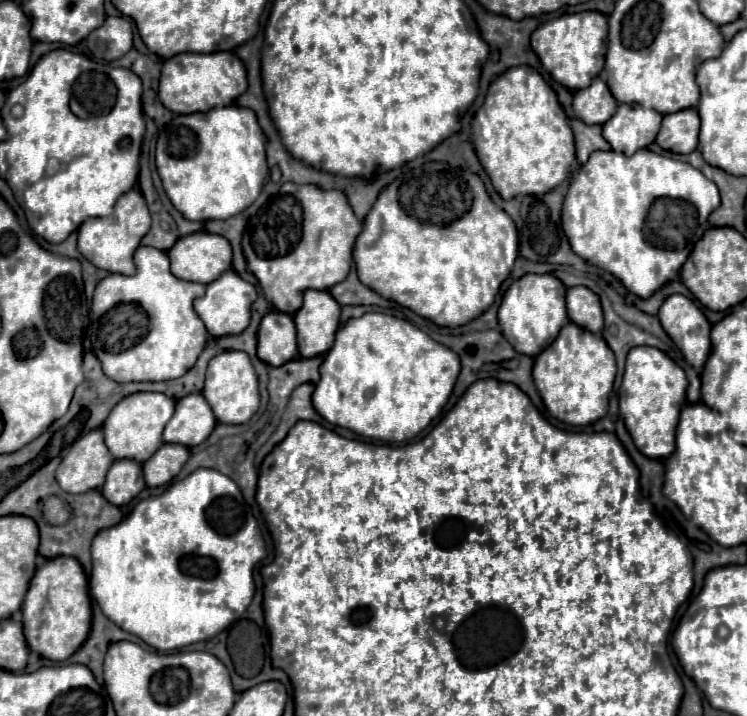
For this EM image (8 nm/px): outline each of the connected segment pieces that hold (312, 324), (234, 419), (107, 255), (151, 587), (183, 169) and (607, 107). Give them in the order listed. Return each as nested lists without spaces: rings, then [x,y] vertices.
[[[306,290],[304,292],[304,306],[294,314],[296,330],[298,330],[298,350],[302,358],[322,356],[332,348],[334,334],[340,326],[340,304],[328,294],[320,290]]]
[[[226,350],[214,356],[208,362],[208,372],[206,372],[206,384],[202,390],[206,402],[212,406],[212,412],[216,414],[216,420],[222,424],[246,424],[254,412],[258,410],[260,404],[260,394],[258,394],[258,378],[254,372],[254,366],[248,358],[246,352],[234,352]]]
[[[132,188],[128,194],[122,194],[116,202],[116,214],[108,218],[90,218],[78,230],[78,250],[88,258],[96,268],[108,270],[110,274],[132,276],[136,266],[132,262],[134,250],[140,246],[142,236],[150,230],[150,212],[144,202],[144,196],[138,188]]]
[[[200,468],[200,470],[192,472],[190,476],[186,476],[184,480],[170,484],[162,496],[150,496],[150,498],[138,502],[136,508],[132,510],[132,514],[128,514],[120,524],[116,524],[112,528],[106,528],[106,530],[96,534],[96,538],[92,540],[92,564],[94,564],[94,568],[92,568],[92,576],[90,576],[90,594],[100,604],[104,616],[108,620],[112,620],[116,626],[120,626],[122,630],[126,630],[130,634],[136,634],[140,640],[144,640],[148,646],[152,646],[160,652],[178,650],[178,648],[190,646],[194,642],[214,638],[232,620],[236,620],[236,618],[240,618],[240,614],[244,614],[244,610],[248,608],[248,604],[252,602],[252,596],[254,596],[252,568],[262,558],[264,558],[264,540],[262,540],[260,528],[256,532],[256,518],[254,518],[250,506],[240,496],[238,486],[228,476],[220,474],[218,470]]]
[[[224,106],[188,116],[174,116],[158,136],[156,168],[170,202],[186,220],[226,220],[244,212],[262,192],[269,171],[266,166],[266,136],[258,126],[256,114],[242,106]]]
[[[594,78],[592,86],[574,92],[574,116],[588,124],[604,124],[616,112],[616,106],[602,78]]]

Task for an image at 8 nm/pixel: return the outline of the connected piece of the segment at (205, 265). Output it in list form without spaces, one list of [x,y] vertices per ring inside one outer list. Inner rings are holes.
[[[196,232],[190,236],[180,238],[170,250],[170,270],[176,278],[188,280],[188,282],[200,282],[200,284],[210,284],[214,282],[224,270],[232,268],[232,248],[230,242],[224,236],[210,234],[210,232]]]

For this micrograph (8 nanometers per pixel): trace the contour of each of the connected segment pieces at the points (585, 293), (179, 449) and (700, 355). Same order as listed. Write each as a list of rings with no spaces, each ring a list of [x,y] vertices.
[[[586,286],[568,288],[566,308],[568,308],[568,318],[574,324],[578,324],[580,328],[592,334],[600,334],[604,326],[604,316],[602,316],[600,298],[592,290],[588,290]]]
[[[162,444],[156,454],[142,464],[144,468],[144,480],[150,488],[164,486],[168,484],[186,464],[190,452],[184,446],[172,446],[172,444]]]
[[[672,294],[664,300],[658,318],[686,362],[700,370],[710,354],[710,322],[702,310],[690,298]]]

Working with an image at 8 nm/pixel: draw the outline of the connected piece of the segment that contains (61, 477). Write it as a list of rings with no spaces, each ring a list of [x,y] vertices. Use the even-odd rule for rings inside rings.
[[[92,430],[80,436],[60,462],[56,480],[64,492],[82,494],[88,490],[100,490],[106,478],[112,454],[104,444],[102,430]]]

